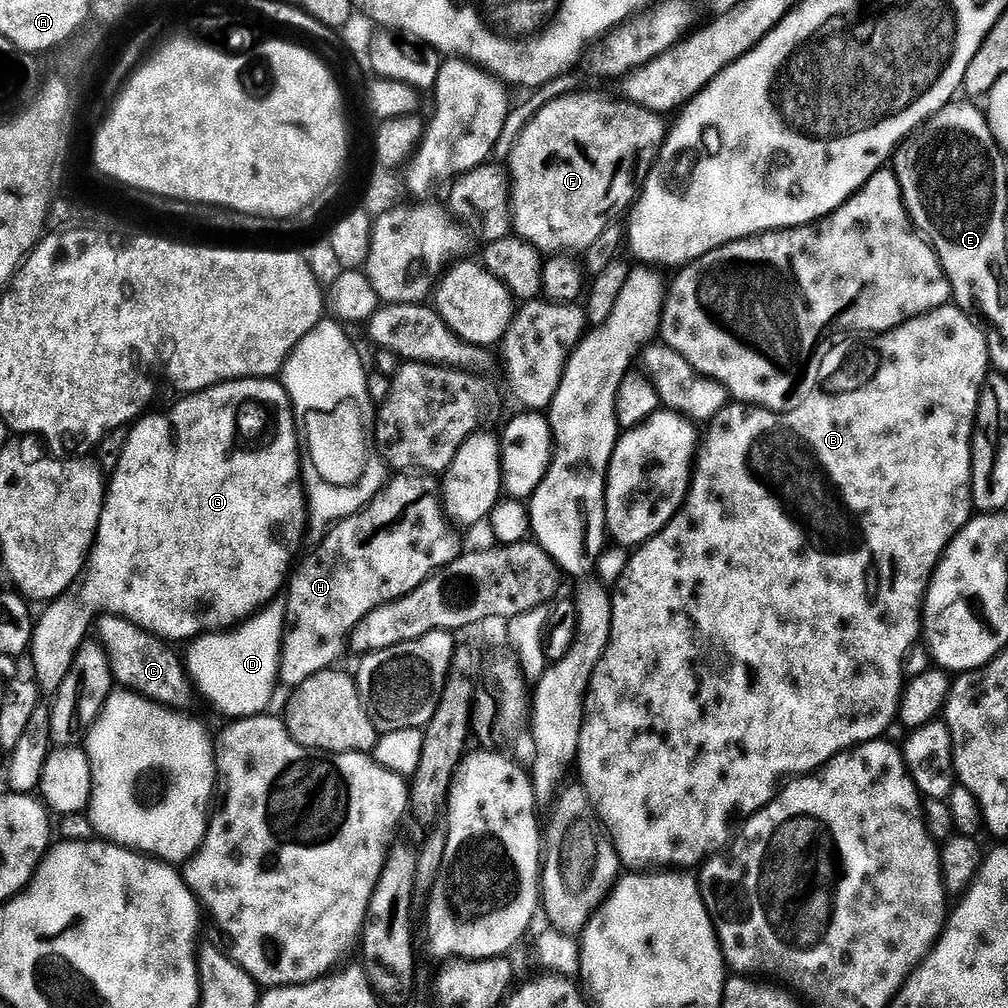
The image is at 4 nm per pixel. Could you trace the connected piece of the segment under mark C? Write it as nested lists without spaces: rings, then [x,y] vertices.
[[[101,615],[94,624],[94,636],[101,647],[104,648],[105,656],[109,662],[109,670],[112,672],[113,681],[117,685],[123,686],[129,692],[136,692],[148,700],[155,700],[158,704],[163,704],[169,708],[177,710],[187,709],[187,704],[194,699],[194,687],[189,679],[189,675],[182,663],[181,657],[175,656],[171,652],[169,645],[160,637],[147,632],[145,628],[140,628],[137,624],[132,624],[129,620],[123,620],[120,616]]]

